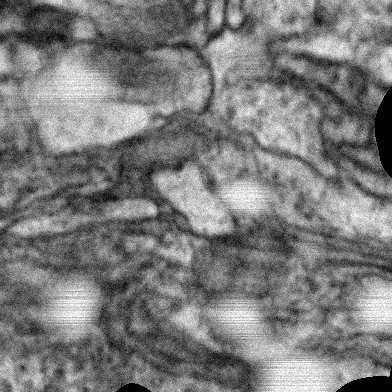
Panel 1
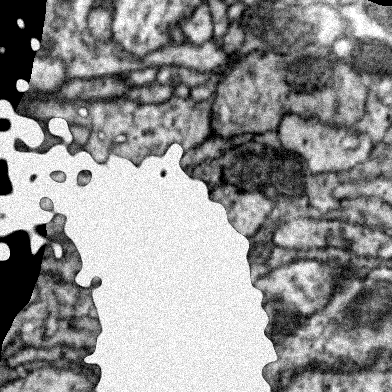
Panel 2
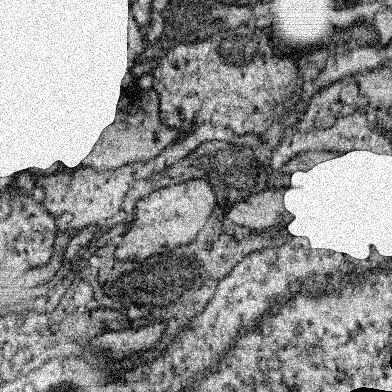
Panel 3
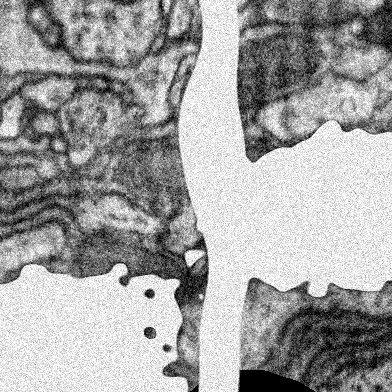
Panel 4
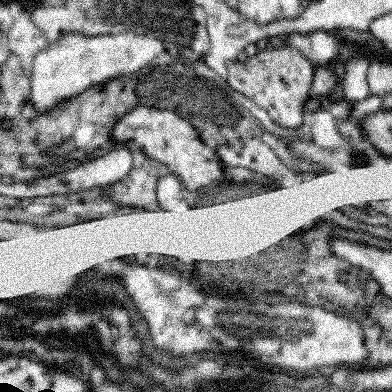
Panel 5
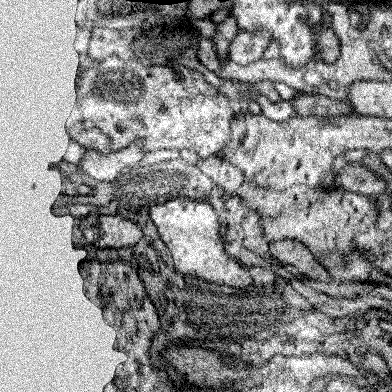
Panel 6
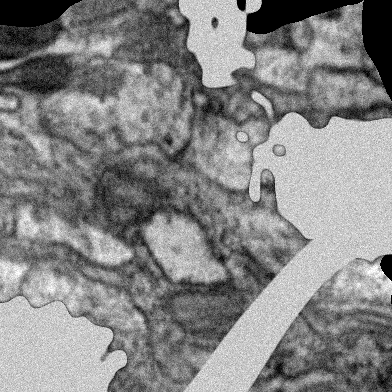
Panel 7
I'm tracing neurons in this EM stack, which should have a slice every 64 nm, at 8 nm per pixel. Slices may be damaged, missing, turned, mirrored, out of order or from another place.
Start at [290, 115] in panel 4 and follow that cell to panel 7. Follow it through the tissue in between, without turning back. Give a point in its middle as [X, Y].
[84, 163]

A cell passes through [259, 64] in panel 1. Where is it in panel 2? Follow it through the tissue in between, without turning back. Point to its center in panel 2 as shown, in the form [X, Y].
[165, 76]

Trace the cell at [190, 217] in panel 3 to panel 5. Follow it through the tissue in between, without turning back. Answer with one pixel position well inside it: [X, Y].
[165, 134]

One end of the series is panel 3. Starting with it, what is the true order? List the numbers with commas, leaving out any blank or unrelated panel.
3, 7, 6, 2, 1, 5, 4

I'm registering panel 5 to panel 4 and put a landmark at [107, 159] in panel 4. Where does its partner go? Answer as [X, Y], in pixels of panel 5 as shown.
[262, 114]

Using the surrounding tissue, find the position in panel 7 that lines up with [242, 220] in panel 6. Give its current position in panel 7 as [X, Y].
[217, 217]

